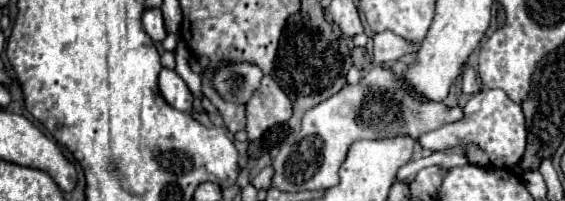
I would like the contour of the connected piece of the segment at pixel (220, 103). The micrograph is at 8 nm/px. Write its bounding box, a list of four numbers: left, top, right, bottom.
[202,79,246,133]

